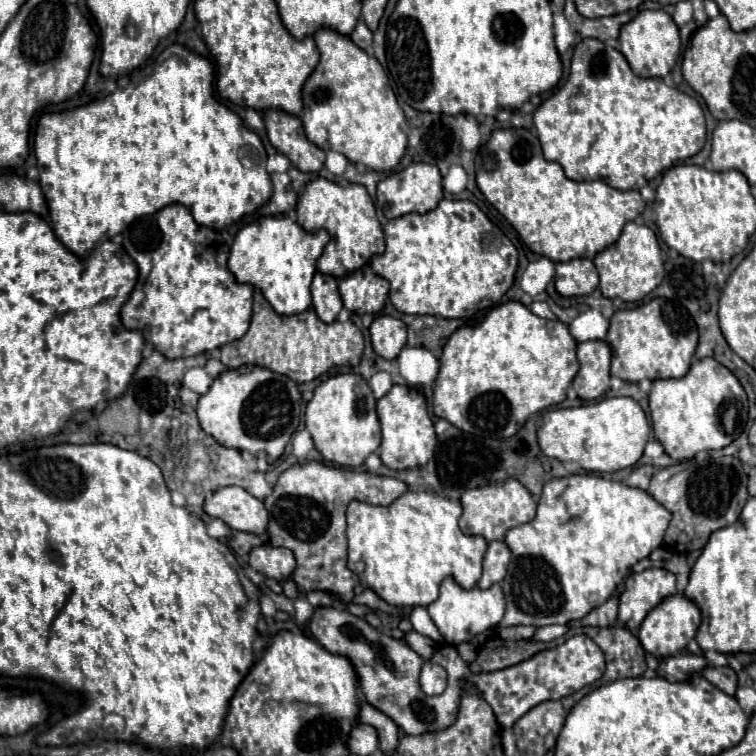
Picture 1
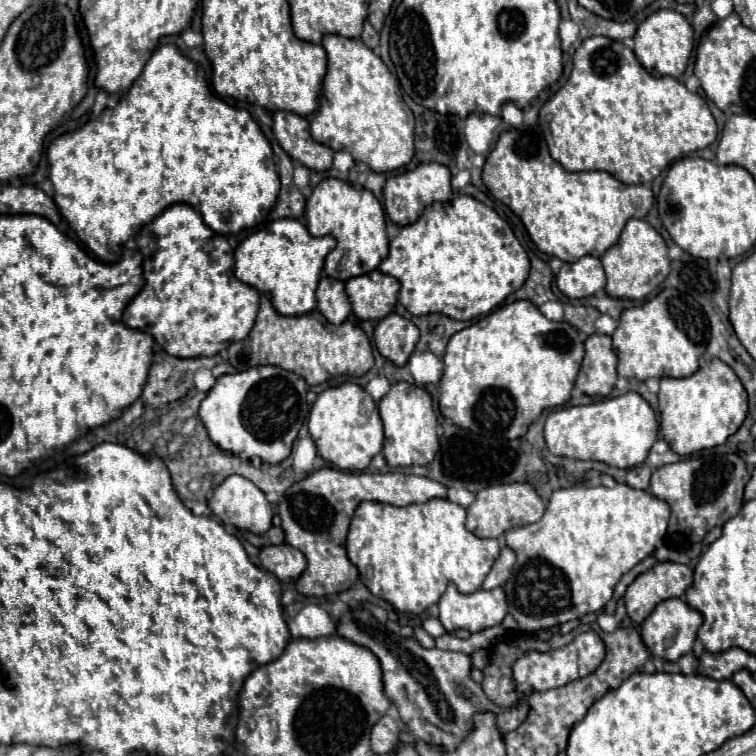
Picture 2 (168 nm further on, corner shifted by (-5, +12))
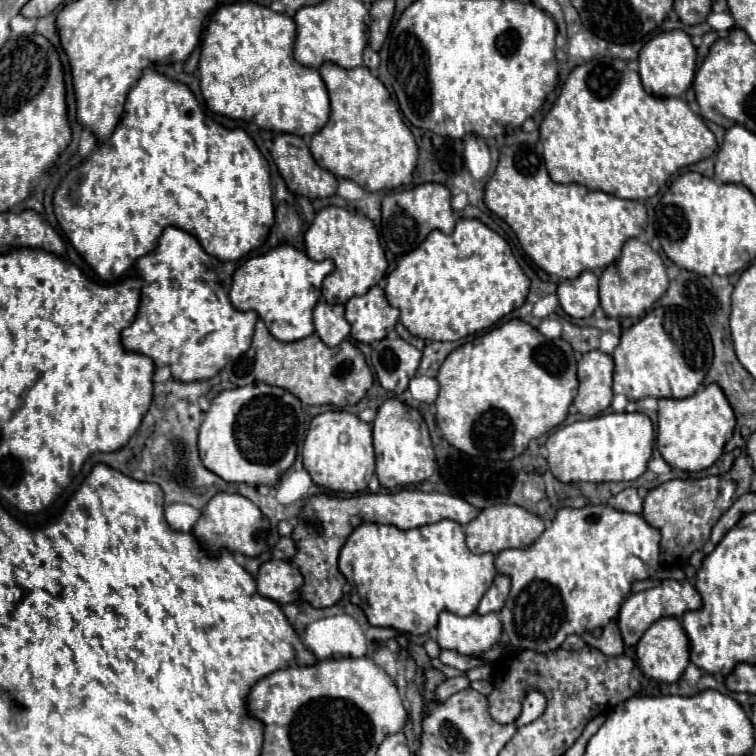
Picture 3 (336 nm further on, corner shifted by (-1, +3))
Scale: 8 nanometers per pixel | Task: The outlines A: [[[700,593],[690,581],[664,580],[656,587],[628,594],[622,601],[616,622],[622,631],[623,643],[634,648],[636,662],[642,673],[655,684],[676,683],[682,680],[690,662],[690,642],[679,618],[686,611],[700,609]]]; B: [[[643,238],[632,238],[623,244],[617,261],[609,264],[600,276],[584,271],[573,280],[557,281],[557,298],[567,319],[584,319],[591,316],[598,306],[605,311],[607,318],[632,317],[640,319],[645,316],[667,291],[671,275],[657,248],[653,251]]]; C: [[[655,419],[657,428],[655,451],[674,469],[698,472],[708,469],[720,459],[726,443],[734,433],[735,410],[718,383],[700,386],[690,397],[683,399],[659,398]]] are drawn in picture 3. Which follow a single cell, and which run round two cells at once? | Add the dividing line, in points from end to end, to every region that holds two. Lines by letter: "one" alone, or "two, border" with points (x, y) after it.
A: two, border (678, 619), (675, 616), (661, 616), (641, 635), (634, 648)
B: two, border (598, 276), (597, 292), (600, 305)
C: one

